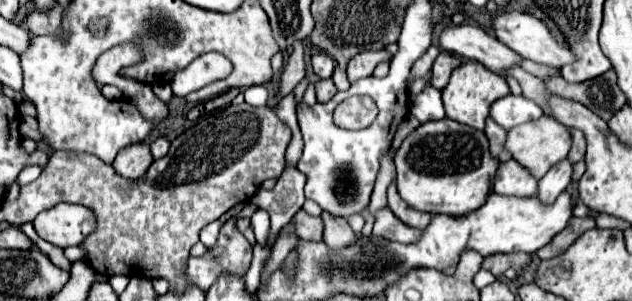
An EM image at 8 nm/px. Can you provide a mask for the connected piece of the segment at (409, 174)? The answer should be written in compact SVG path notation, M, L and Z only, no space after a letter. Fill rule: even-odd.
M448 117L420 125L396 151L396 183L402 199L418 211L464 215L482 207L492 193L492 175L500 161L490 153L488 137Z

